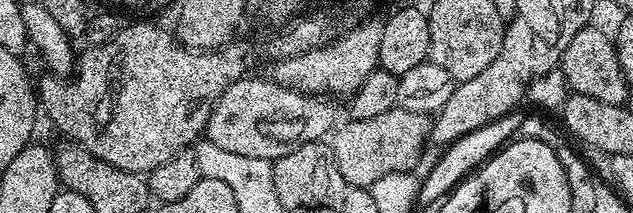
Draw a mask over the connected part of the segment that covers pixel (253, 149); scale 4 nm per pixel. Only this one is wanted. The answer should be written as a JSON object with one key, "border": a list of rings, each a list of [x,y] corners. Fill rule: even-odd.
{"border":[[[242,77],[239,81],[232,83],[213,104],[213,112],[207,121],[203,135],[215,145],[219,145],[219,149],[239,153],[242,157],[259,157],[276,161],[294,151],[299,145],[324,140],[334,130],[333,107],[329,104],[332,102],[326,96],[296,91],[273,82],[269,77],[265,77],[265,79],[249,78]]]}

